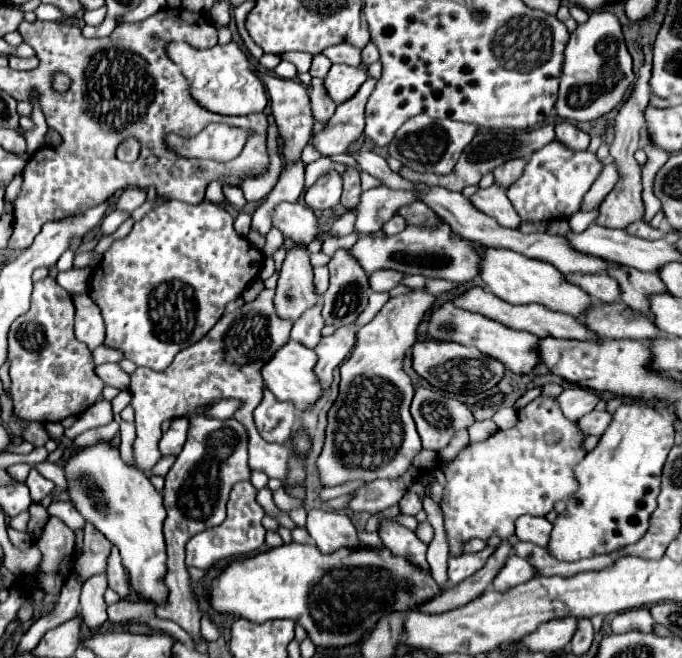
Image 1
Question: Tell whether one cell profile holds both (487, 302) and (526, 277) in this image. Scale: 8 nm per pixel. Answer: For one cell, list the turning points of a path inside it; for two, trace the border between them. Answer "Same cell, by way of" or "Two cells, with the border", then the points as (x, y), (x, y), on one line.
Two cells, with the border (485, 289), (513, 305), (541, 304), (541, 307), (546, 307), (548, 310), (563, 312), (564, 314), (574, 316), (574, 318), (583, 319)

